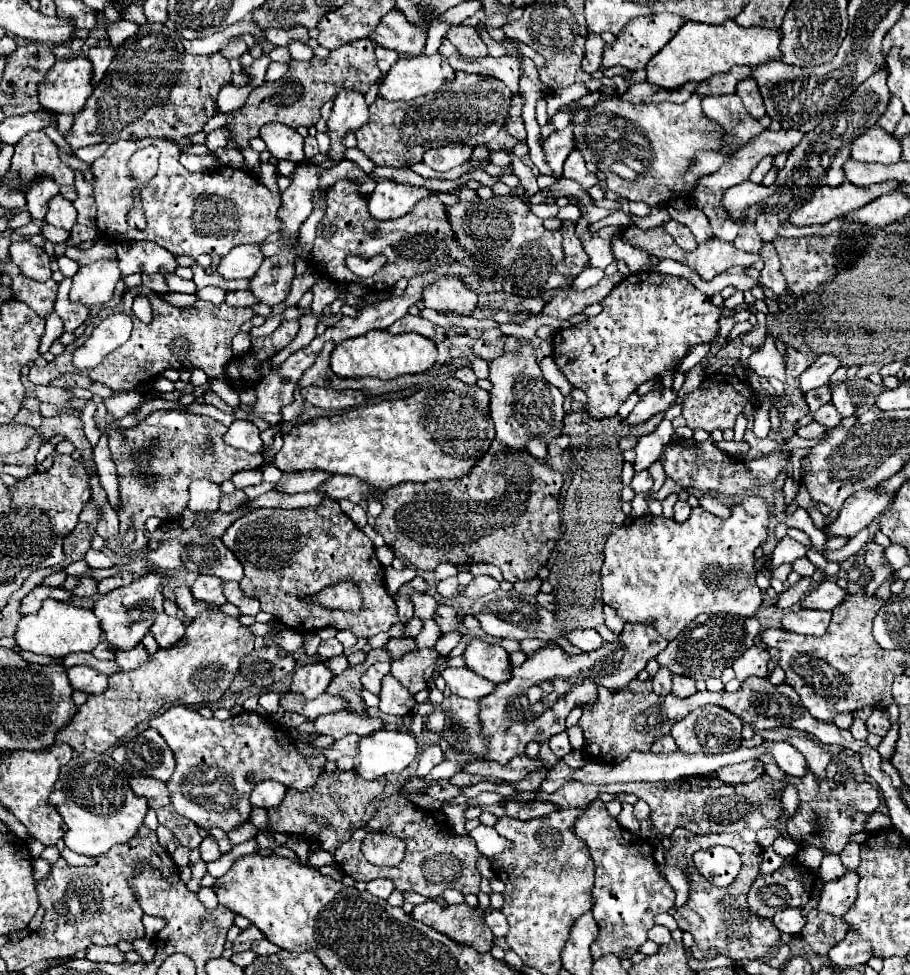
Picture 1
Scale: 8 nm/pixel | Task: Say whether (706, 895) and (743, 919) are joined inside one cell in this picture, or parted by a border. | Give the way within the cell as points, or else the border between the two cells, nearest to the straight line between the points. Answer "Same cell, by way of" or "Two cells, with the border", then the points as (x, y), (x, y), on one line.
Same cell, by way of (720, 915)

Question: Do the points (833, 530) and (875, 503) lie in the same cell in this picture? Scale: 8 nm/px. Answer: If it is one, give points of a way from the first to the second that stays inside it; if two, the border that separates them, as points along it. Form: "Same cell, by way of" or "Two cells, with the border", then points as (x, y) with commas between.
Same cell, by way of (854, 519)

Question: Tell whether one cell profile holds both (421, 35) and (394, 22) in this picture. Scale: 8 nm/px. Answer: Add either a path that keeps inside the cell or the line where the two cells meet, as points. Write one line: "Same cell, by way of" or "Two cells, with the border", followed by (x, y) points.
Same cell, by way of (408, 31)

